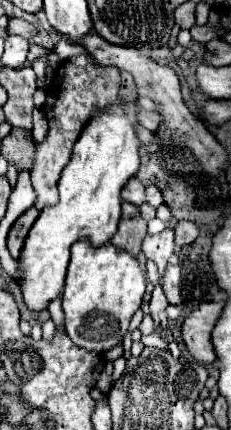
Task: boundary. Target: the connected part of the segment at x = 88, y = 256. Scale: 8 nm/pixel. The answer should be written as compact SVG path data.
M79 240L71 246L71 260L63 290L63 312L65 330L79 348L103 354L119 344L129 328L131 316L141 306L143 294L145 268L137 256L115 248L111 242L95 248L89 240Z

